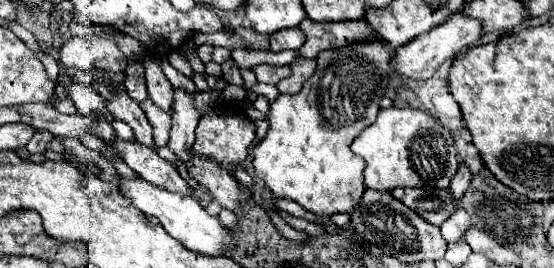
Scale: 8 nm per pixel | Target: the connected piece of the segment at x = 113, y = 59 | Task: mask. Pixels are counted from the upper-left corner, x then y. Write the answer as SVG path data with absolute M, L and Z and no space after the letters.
M74 36L58 48L58 62L64 68L104 68L104 70L126 70L126 56L118 50L112 38L100 36Z

